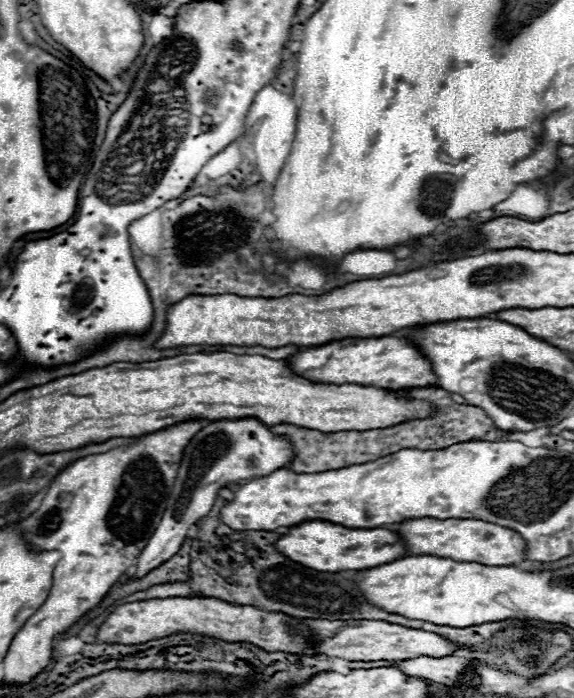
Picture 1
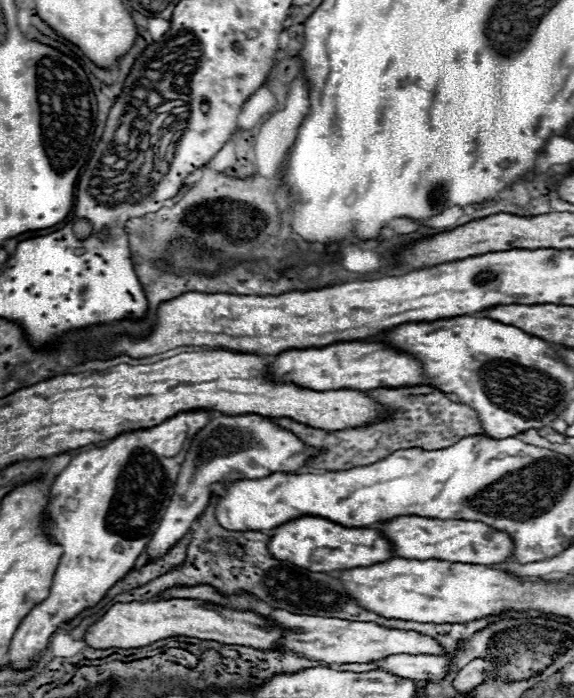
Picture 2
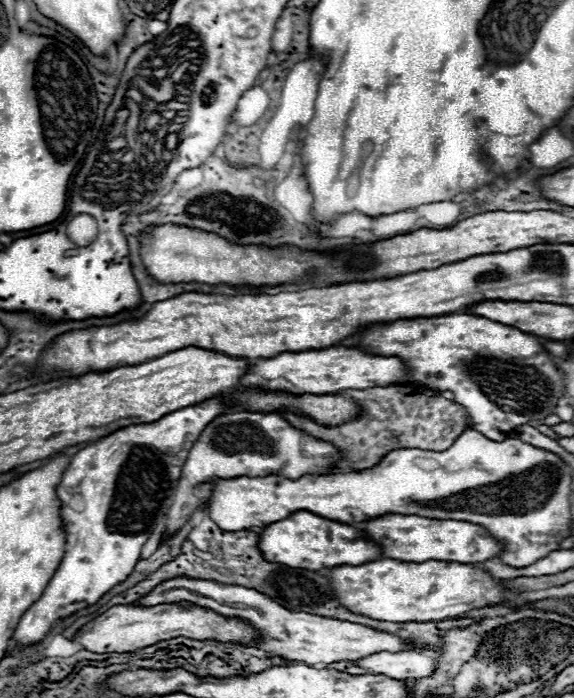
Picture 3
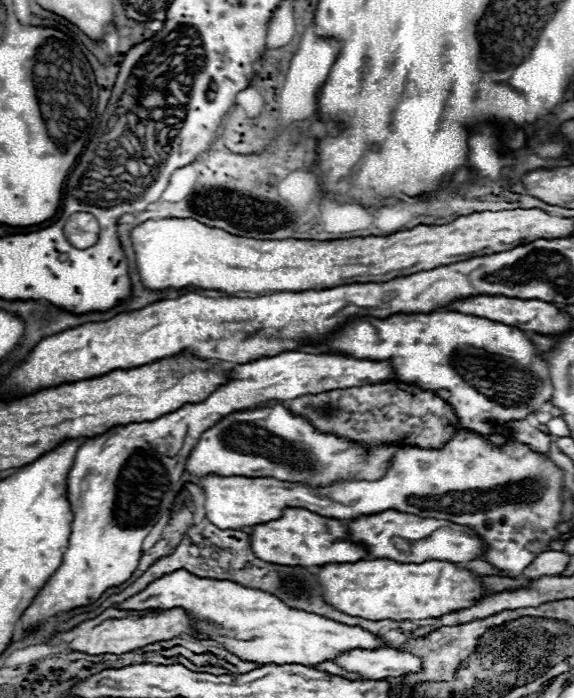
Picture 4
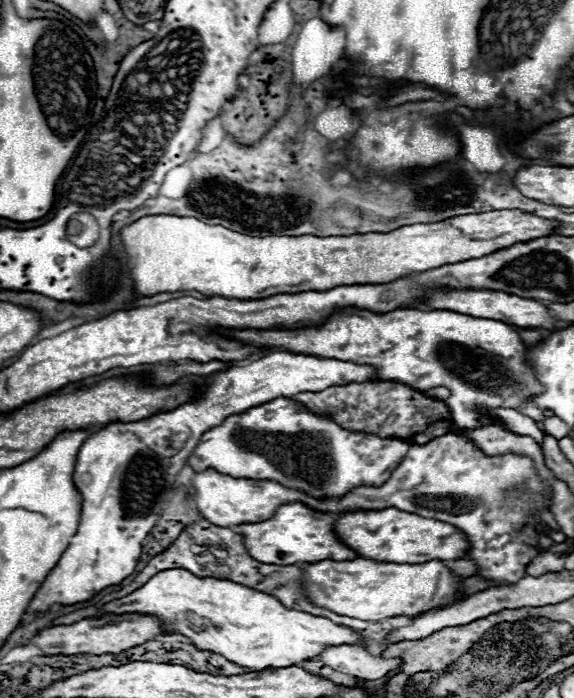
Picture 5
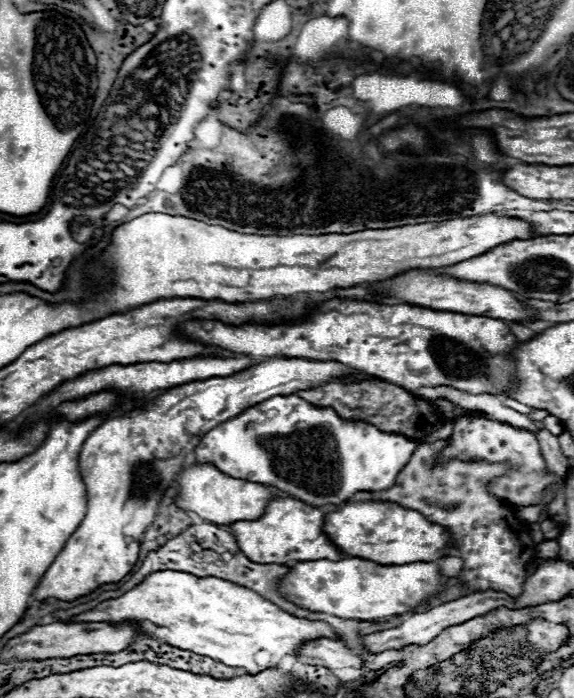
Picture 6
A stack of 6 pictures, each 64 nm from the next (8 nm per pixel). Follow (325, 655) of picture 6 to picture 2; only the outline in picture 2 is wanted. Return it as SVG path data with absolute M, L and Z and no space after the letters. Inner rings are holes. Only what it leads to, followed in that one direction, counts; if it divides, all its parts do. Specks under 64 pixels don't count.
M394 654L380 660L374 660L378 664L378 670L392 672L400 678L410 680L436 680L446 676L446 656L434 656L434 654Z

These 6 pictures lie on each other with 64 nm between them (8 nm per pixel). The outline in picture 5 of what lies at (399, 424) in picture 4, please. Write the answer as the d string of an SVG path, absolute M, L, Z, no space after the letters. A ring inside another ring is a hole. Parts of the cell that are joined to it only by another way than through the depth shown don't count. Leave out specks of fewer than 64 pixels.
M350 382L346 386L330 386L322 392L300 392L294 396L316 414L330 414L348 430L374 432L382 438L396 436L408 444L426 444L432 438L444 436L452 428L452 416L442 400L432 400L422 392L398 382Z

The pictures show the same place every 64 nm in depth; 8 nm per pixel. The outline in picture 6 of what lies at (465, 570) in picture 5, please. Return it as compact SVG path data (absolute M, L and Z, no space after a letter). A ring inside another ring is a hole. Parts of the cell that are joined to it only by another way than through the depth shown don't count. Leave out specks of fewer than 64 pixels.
M444 556L444 558L440 558L440 572L444 574L444 576L456 576L460 570L462 570L462 562L460 562L460 558L456 558L456 556Z

